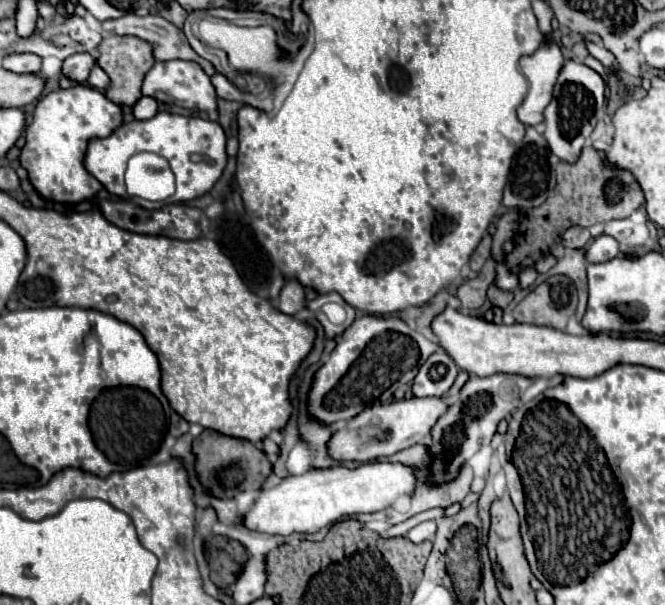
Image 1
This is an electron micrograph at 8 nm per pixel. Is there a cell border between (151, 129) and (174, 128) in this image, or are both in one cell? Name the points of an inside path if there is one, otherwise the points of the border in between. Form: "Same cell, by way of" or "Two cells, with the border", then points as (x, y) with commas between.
Same cell, by way of (163, 135)

